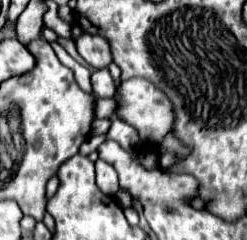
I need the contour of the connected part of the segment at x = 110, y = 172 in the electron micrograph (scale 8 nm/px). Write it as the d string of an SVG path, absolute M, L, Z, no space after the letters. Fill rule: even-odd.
M101 159L95 162L96 184L104 194L114 196L118 192L118 174L114 166Z

